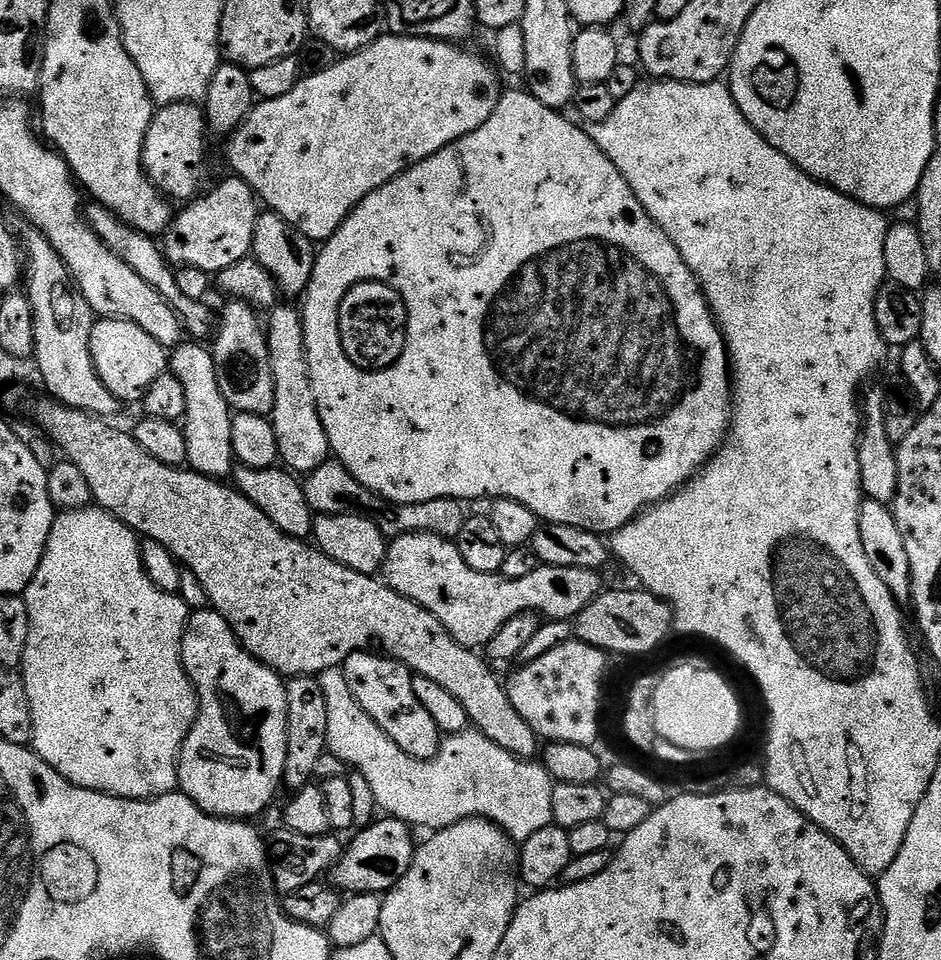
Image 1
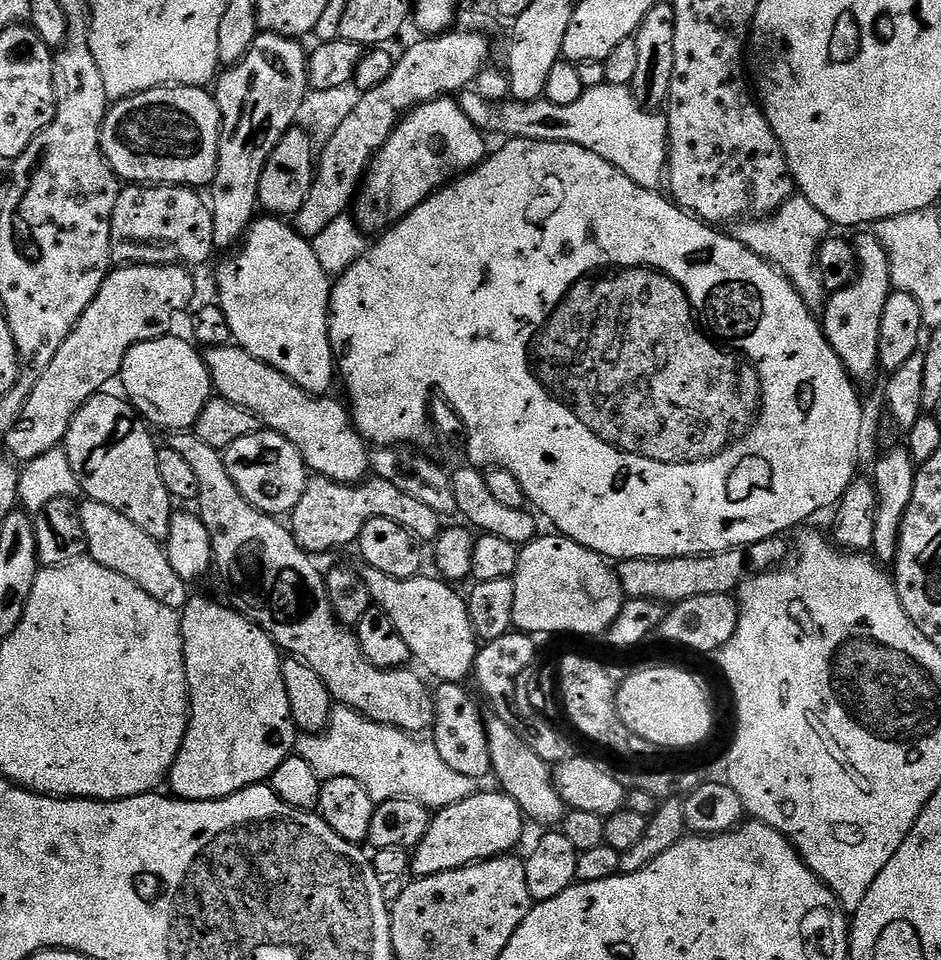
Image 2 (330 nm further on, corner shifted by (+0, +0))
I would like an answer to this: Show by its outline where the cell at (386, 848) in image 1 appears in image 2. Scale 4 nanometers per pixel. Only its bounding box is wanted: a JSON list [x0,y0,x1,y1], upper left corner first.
[410,790,526,877]

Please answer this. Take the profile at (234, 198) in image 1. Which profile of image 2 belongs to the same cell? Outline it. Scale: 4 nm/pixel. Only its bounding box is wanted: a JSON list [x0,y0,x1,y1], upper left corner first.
[6,262,196,462]

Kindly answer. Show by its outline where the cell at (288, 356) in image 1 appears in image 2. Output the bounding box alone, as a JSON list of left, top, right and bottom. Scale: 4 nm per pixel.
[216,214,338,394]

